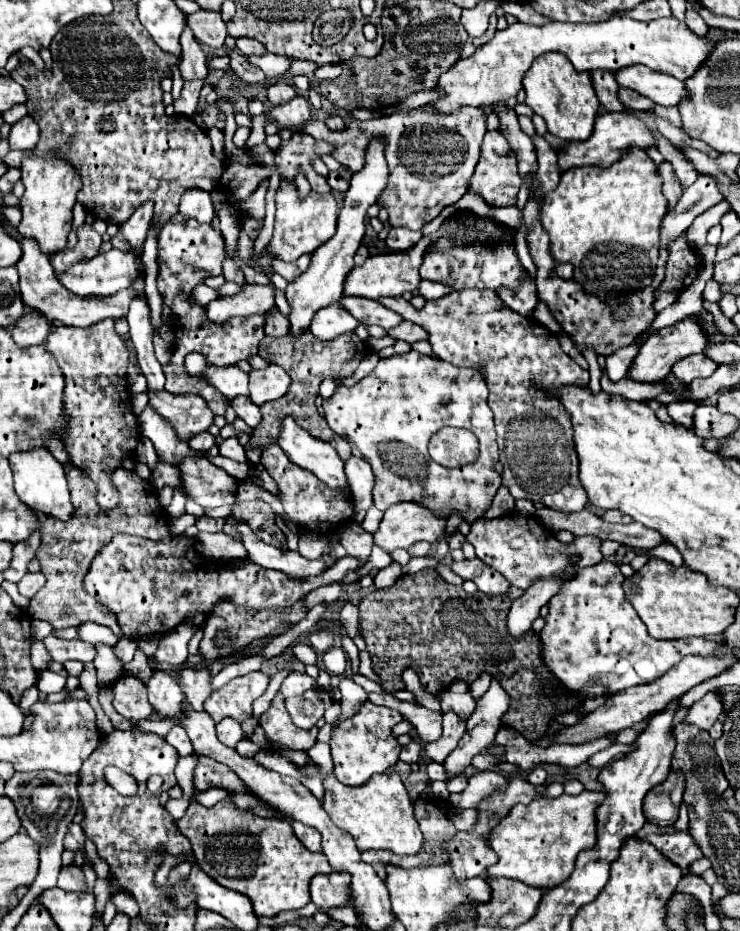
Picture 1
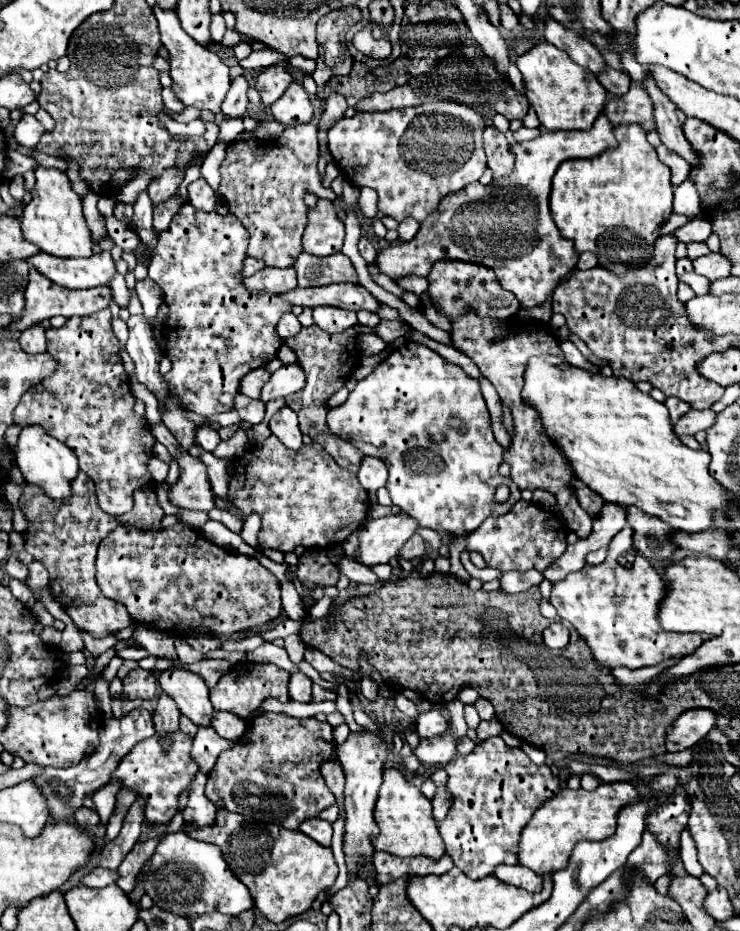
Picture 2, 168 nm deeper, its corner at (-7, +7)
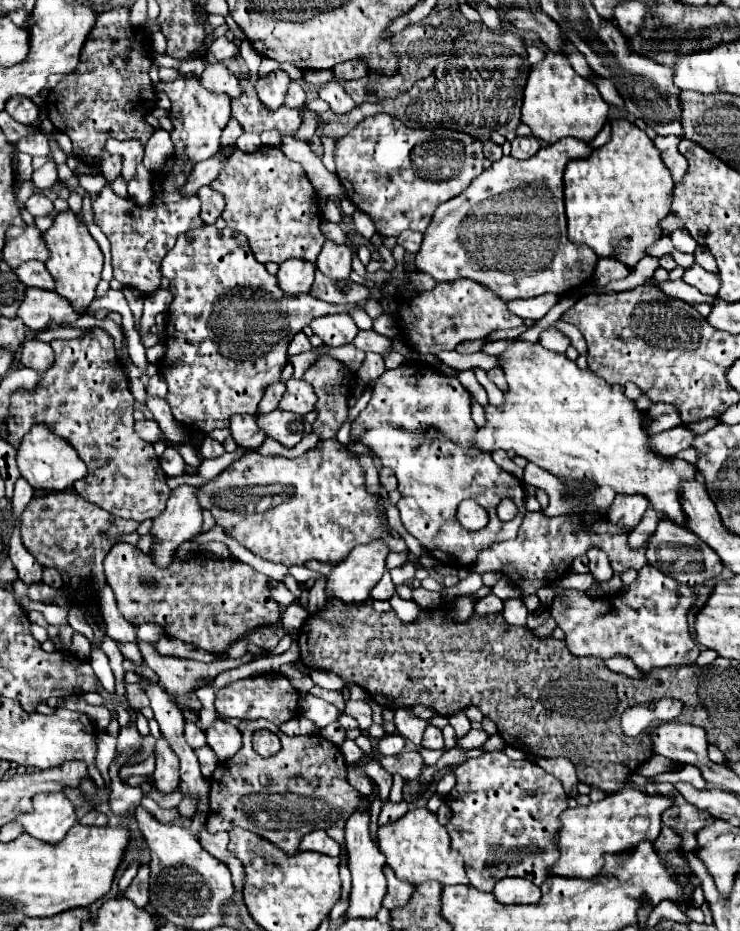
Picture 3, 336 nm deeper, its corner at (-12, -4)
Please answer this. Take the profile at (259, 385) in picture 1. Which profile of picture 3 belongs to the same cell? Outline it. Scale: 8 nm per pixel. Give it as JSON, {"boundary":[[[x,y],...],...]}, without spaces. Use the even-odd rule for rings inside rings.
{"boundary":[[[290,379],[286,383],[286,395],[282,397],[280,409],[282,411],[292,411],[296,415],[306,415],[314,411],[316,405],[316,393],[310,383],[302,379]]]}

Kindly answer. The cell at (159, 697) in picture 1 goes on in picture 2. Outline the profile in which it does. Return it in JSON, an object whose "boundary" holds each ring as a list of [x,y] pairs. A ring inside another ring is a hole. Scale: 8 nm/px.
{"boundary":[[[161,692],[159,700],[157,700],[157,708],[153,712],[153,724],[157,728],[157,734],[161,738],[165,738],[165,732],[173,732],[177,730],[181,712],[177,712],[177,704],[173,702],[171,696],[167,696],[165,692]]]}

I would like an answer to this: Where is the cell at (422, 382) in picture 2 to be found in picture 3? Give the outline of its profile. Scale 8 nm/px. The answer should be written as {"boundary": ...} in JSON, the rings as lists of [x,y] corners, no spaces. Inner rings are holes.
{"boundary":[[[400,365],[398,369],[386,371],[384,375],[380,375],[374,383],[372,383],[372,399],[368,403],[368,407],[356,417],[356,421],[352,423],[352,435],[362,435],[362,441],[380,457],[384,467],[394,469],[396,479],[398,479],[398,491],[402,493],[402,499],[398,501],[398,509],[400,509],[400,517],[402,523],[406,527],[406,531],[410,535],[414,535],[420,545],[440,563],[450,565],[450,567],[470,567],[476,563],[476,557],[480,551],[484,551],[486,547],[490,547],[492,543],[502,543],[508,539],[514,539],[522,519],[524,519],[524,497],[526,497],[526,489],[524,483],[520,479],[516,479],[514,475],[502,471],[490,455],[470,447],[470,439],[476,433],[476,423],[472,421],[470,415],[470,399],[472,395],[462,387],[462,383],[454,377],[446,377],[442,373],[438,373],[432,367],[424,367],[424,365]],[[434,427],[440,437],[430,441],[426,439],[426,431]],[[464,499],[474,499],[476,503],[480,503],[490,517],[490,523],[480,529],[480,531],[468,531],[464,529],[458,519],[456,519],[456,509],[458,503]],[[502,499],[512,499],[518,507],[518,513],[512,521],[502,523],[496,515],[496,507]]]}

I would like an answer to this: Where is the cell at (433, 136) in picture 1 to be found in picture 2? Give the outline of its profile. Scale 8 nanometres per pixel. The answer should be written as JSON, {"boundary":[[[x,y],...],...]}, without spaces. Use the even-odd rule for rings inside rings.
{"boundary":[[[439,100],[415,108],[359,112],[353,118],[341,118],[329,130],[329,148],[341,172],[355,186],[369,186],[379,194],[379,210],[383,214],[395,218],[397,222],[403,222],[409,216],[417,222],[425,222],[439,208],[445,196],[463,190],[467,184],[477,182],[483,176],[487,168],[487,158],[481,142],[483,130],[485,118],[473,106],[453,100]]]}

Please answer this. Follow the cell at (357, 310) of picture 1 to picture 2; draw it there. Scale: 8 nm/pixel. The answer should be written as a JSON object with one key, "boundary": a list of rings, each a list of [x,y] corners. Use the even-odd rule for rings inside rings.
{"boundary":[[[187,202],[173,216],[169,230],[159,234],[159,244],[149,264],[149,278],[161,286],[165,302],[169,304],[169,318],[163,326],[163,334],[167,338],[165,354],[171,358],[173,368],[165,374],[165,380],[169,388],[173,388],[173,396],[177,396],[187,408],[193,408],[193,412],[201,416],[213,416],[217,412],[231,410],[233,400],[239,392],[241,376],[245,376],[247,370],[259,368],[275,358],[281,346],[281,338],[277,336],[275,326],[285,312],[291,312],[293,306],[337,306],[353,312],[367,310],[375,314],[381,310],[379,300],[369,290],[365,290],[361,284],[349,282],[305,290],[295,288],[285,294],[245,292],[245,288],[241,288],[241,280],[237,278],[237,270],[245,258],[247,240],[247,230],[241,226],[241,222],[237,222],[233,214],[221,216],[217,212],[201,212]]]}

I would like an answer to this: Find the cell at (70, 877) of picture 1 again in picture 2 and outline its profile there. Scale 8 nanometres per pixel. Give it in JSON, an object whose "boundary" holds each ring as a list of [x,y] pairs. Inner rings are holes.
{"boundary":[[[95,868],[93,872],[89,872],[81,878],[81,884],[85,884],[85,886],[107,886],[107,884],[113,884],[115,878],[117,878],[117,872],[105,870],[105,868]]]}

